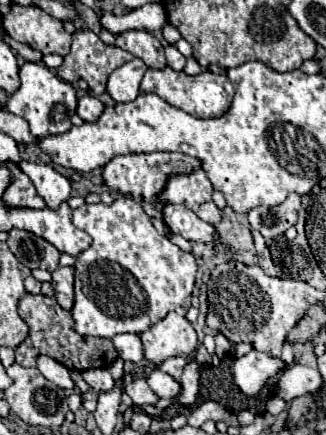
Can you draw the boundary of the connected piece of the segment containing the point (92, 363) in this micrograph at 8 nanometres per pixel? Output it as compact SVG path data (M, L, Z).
M26 294L18 302L18 314L28 324L28 338L22 346L16 348L16 362L22 366L36 366L38 354L48 354L60 364L68 366L70 370L88 370L88 368L108 368L114 360L114 344L108 338L94 338L94 336L80 336L72 330L72 316L64 308L58 306L54 298L48 296L34 296Z

